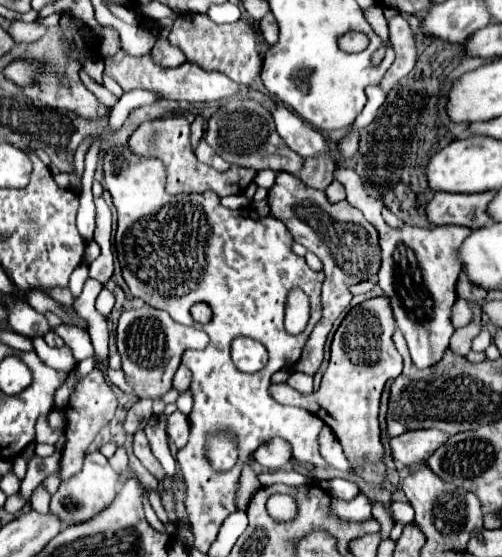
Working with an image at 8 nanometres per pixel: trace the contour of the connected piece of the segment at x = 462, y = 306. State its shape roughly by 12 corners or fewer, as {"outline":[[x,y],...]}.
{"outline":[[458,298],[452,308],[454,328],[470,322],[470,304]]}

